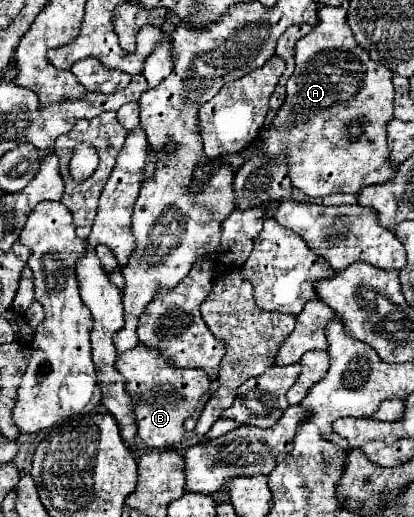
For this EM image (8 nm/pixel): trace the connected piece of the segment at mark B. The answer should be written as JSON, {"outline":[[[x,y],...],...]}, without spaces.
{"outline":[[[137,344],[133,350],[121,354],[117,358],[117,370],[125,376],[125,392],[131,396],[133,414],[139,428],[139,438],[147,448],[171,448],[183,440],[185,418],[193,416],[201,396],[209,390],[209,376],[201,370],[177,368],[167,360],[161,360],[157,352]]]}

